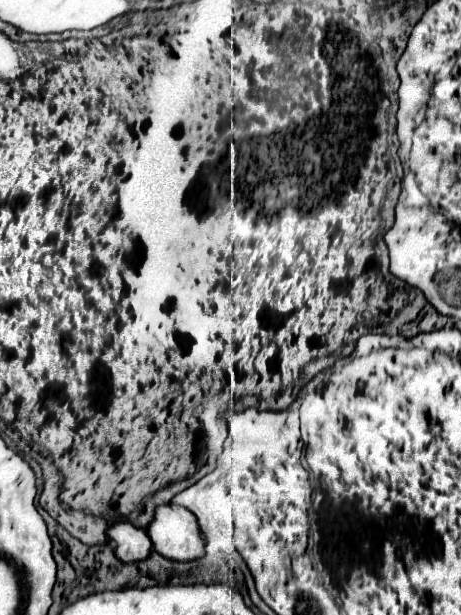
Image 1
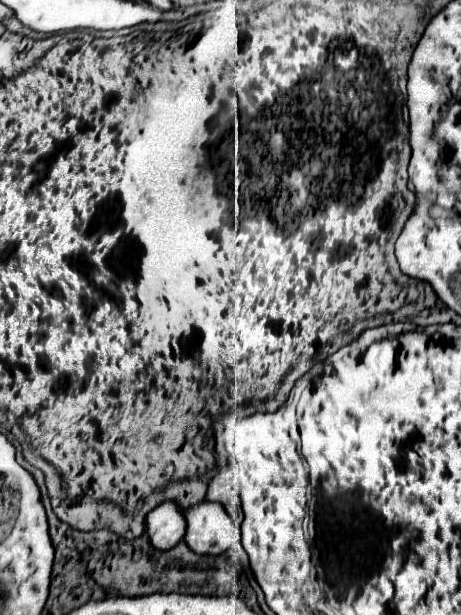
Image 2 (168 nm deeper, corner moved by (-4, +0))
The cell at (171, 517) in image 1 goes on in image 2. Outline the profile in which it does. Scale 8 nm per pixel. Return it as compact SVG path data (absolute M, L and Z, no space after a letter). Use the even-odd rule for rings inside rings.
M199 502L195 506L183 508L183 518L187 524L183 542L195 554L217 556L229 548L233 522L221 504Z

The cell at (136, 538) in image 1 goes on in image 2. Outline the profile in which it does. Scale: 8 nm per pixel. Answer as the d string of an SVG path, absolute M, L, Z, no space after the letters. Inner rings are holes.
M163 502L151 510L145 518L145 536L155 550L169 550L181 542L185 534L185 522L181 510L173 502Z

